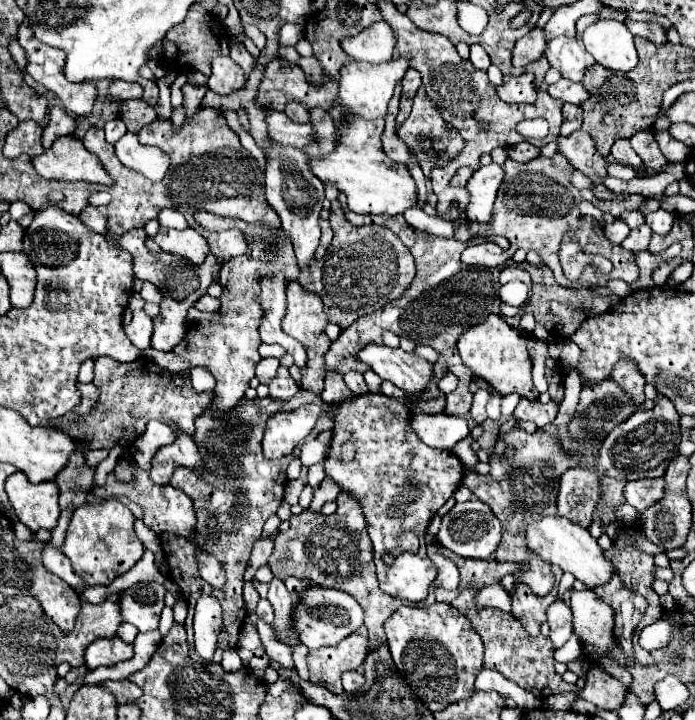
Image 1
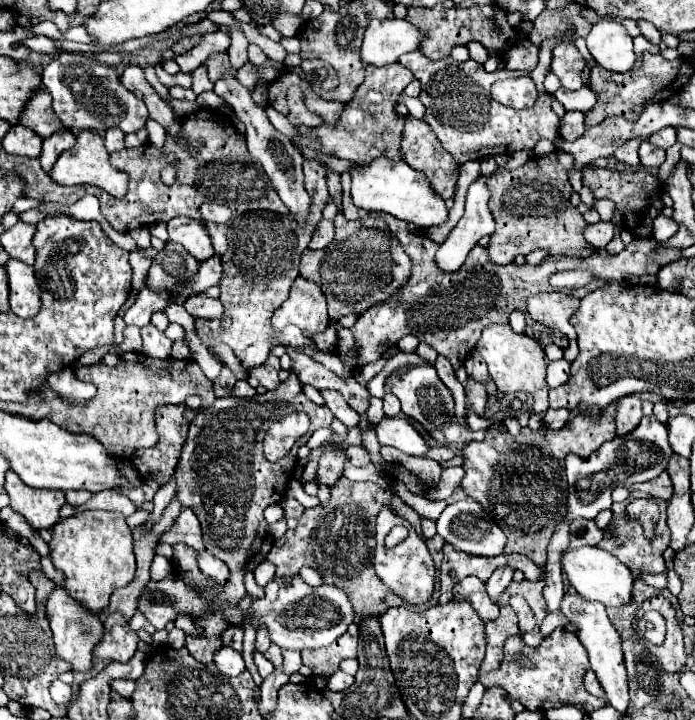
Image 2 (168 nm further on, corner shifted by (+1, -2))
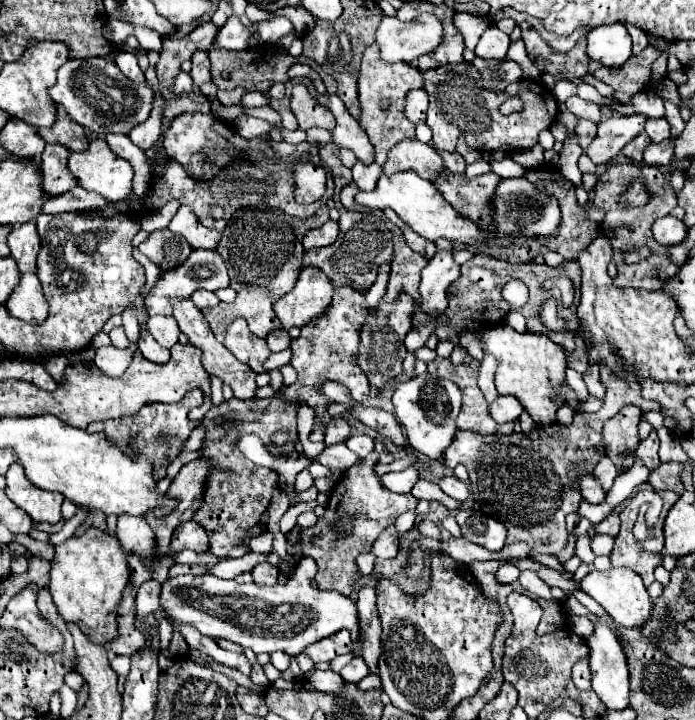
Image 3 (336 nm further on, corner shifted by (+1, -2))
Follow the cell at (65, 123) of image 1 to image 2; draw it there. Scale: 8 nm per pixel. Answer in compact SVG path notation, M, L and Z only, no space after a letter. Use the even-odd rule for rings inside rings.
M58 130L52 136L44 138L44 146L42 146L42 154L40 154L40 162L42 168L48 172L52 168L52 162L56 162L56 158L68 150L68 146L72 146L72 142L76 142L76 136L70 130Z

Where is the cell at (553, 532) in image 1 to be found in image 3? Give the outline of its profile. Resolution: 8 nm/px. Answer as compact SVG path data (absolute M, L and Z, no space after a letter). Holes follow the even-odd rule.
M608 568L606 572L590 572L586 578L580 580L582 590L592 596L610 616L616 624L624 628L638 628L652 616L652 600L644 588L644 582L638 574L626 568Z

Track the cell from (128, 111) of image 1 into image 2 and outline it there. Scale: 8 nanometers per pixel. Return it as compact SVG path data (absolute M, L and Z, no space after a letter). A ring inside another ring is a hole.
M60 52L58 56L54 56L44 66L42 86L46 92L52 94L54 112L68 130L104 132L108 128L120 128L128 134L142 130L148 118L144 102L122 86L116 70L110 66L102 66L84 54Z

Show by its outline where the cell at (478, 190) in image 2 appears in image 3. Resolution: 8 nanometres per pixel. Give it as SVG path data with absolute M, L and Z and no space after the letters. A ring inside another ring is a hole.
M454 250L436 252L436 256L428 260L426 268L422 270L420 312L434 314L448 308L446 288L460 276L460 266L454 262L452 254Z

